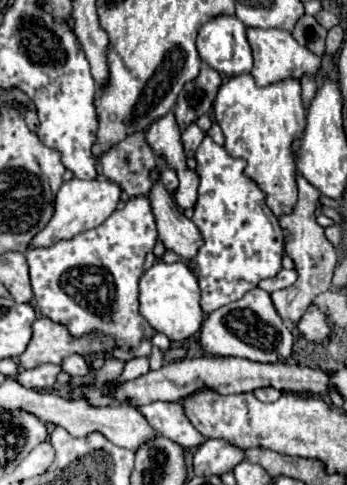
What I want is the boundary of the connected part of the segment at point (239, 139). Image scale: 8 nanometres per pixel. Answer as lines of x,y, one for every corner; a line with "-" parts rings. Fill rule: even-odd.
250,74
232,76
220,86
214,100
214,116
224,132
224,148
230,156
246,160
244,174
266,194
266,204
276,218
290,214
298,200
294,142
306,128
306,110
300,100
300,82
284,80
258,88

